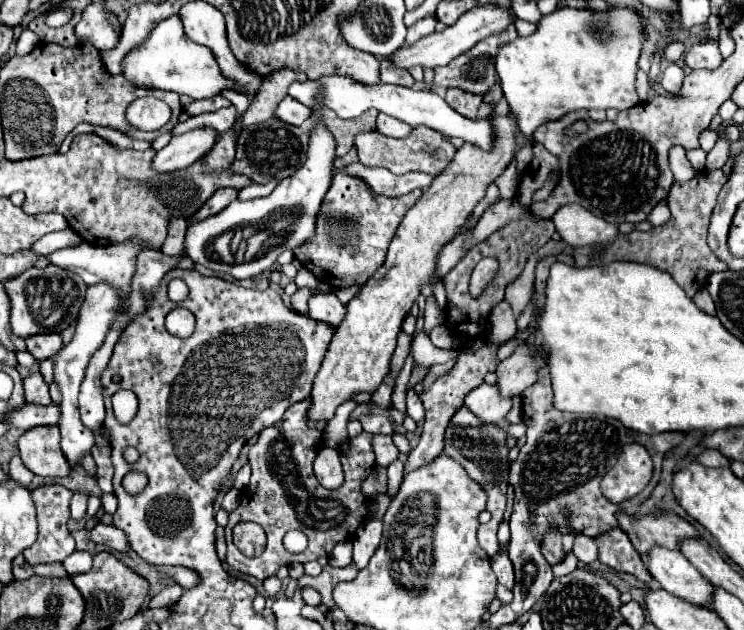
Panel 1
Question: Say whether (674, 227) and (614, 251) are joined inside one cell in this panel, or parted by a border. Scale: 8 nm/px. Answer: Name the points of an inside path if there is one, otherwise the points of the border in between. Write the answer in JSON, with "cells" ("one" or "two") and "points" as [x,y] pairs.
{"cells":"one","points":[[644,242]]}

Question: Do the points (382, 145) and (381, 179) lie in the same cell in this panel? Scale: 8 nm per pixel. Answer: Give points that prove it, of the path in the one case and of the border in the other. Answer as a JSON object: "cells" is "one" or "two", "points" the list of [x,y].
{"cells":"two","points":[[359,162],[368,167],[386,168],[387,170],[390,170],[393,174],[401,175],[408,174],[409,172],[420,172],[434,177]]}

